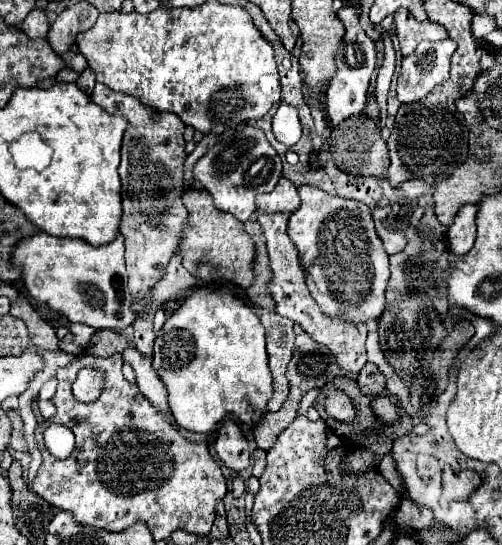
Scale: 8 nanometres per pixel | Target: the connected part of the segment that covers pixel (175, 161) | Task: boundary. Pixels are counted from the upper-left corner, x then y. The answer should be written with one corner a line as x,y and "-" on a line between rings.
96,83
92,91
92,101
104,107
108,113
124,115
128,119
128,129
122,139
122,163
120,163
120,179
122,179
122,225
120,233
126,239
126,269
128,269
128,289
136,297
132,309
138,317
148,315
148,307
152,305
152,295
156,283
164,277
170,257
176,253
182,229
186,225
188,211
182,205
184,195
184,123
180,117
168,111
156,111
136,97
126,93
116,93
110,87

